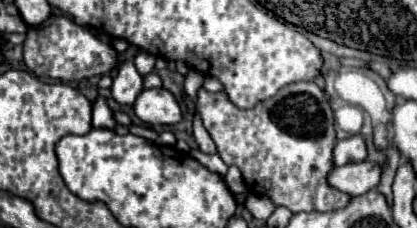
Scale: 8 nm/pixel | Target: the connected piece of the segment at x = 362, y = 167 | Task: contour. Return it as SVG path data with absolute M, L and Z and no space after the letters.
M368 160L350 162L346 166L338 166L338 168L330 170L328 182L332 188L336 188L340 192L346 192L350 196L360 196L378 186L380 166L372 164Z

